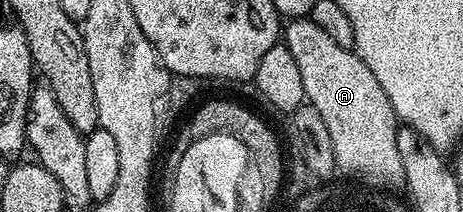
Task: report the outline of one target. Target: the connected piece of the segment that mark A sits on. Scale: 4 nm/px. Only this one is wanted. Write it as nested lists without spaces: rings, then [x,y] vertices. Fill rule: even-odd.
[[[308,16],[305,18],[295,18],[287,21],[284,26],[284,45],[288,48],[288,52],[292,52],[293,58],[296,60],[297,66],[300,67],[300,76],[304,79],[304,92],[306,93],[306,102],[316,108],[316,112],[320,112],[320,116],[324,116],[324,124],[328,124],[328,133],[331,134],[333,156],[338,161],[339,171],[355,174],[358,178],[367,178],[369,185],[374,188],[398,188],[406,181],[404,176],[404,164],[400,164],[400,152],[396,148],[396,136],[398,135],[398,127],[400,119],[394,113],[392,104],[388,100],[388,96],[384,96],[384,88],[380,88],[380,80],[376,80],[376,76],[372,76],[372,72],[368,72],[366,65],[359,60],[357,54],[353,50],[345,50],[340,48],[340,44],[336,44],[336,40],[332,40],[332,36],[328,36],[323,30],[312,21]]]

